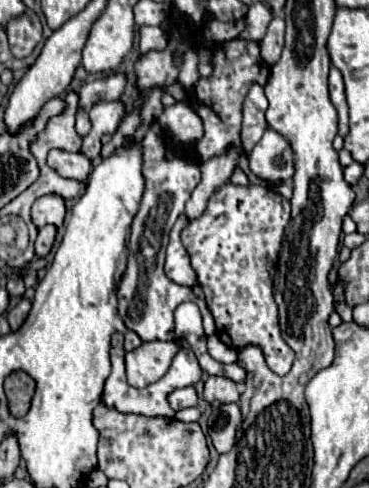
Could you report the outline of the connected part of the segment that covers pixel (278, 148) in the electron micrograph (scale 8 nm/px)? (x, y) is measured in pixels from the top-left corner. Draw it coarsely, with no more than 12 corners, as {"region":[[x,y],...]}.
{"region":[[267,129],[249,155],[261,179],[291,179],[293,147]]}

